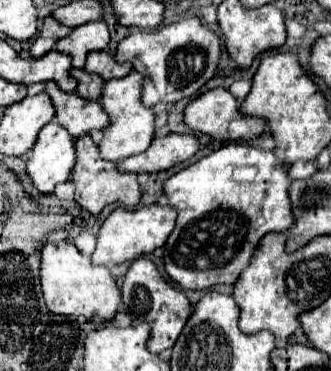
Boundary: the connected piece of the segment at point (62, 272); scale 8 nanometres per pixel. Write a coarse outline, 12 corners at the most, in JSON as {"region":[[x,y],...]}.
{"region":[[66,241],[40,253],[50,313],[100,321],[122,297],[104,265]]}

